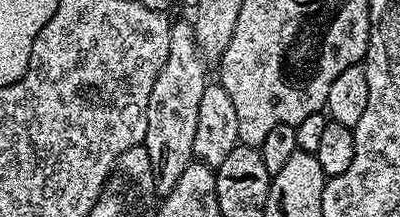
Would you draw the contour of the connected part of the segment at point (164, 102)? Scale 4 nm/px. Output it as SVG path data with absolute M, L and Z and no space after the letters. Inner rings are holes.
M176 20L171 27L165 67L161 67L157 83L153 83L153 91L149 91L147 130L142 143L151 156L156 194L166 195L173 191L177 179L181 179L185 167L189 167L194 158L193 138L197 131L197 114L201 108L201 95L205 95L205 87L209 84L206 68L208 66L195 42L194 24L187 22L186 25Z

